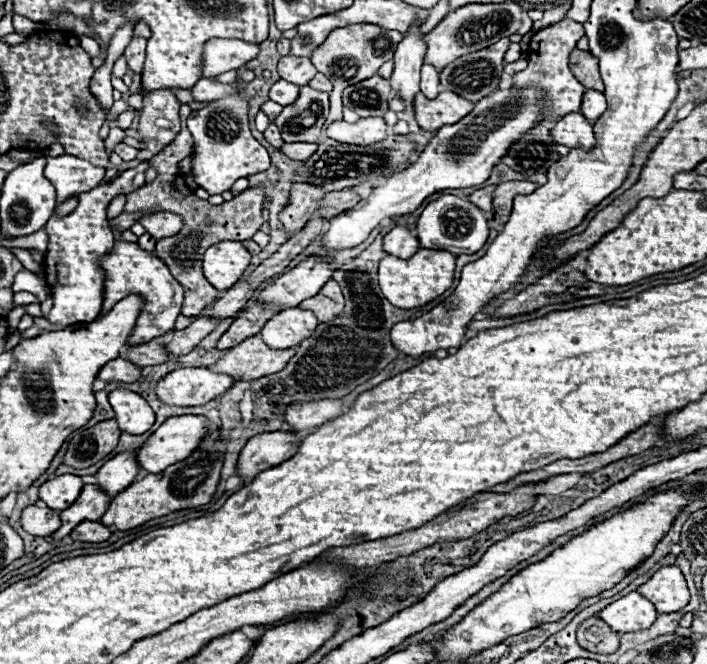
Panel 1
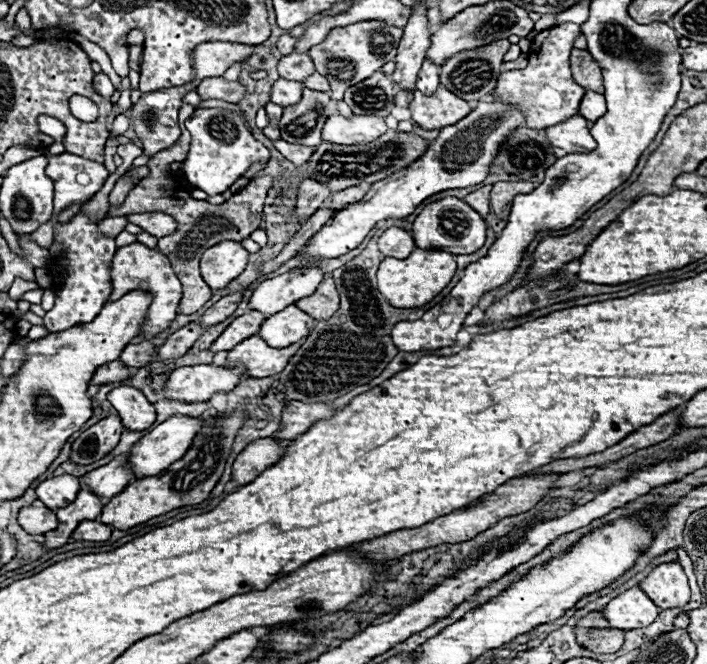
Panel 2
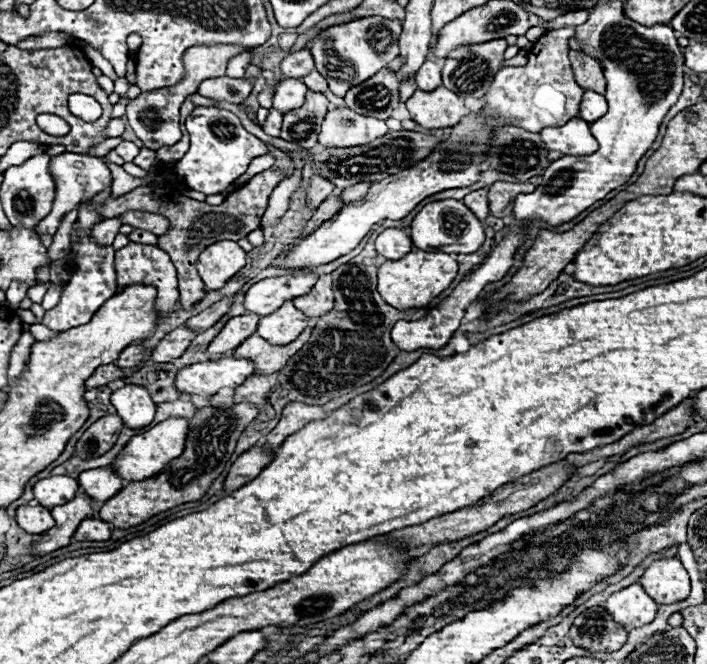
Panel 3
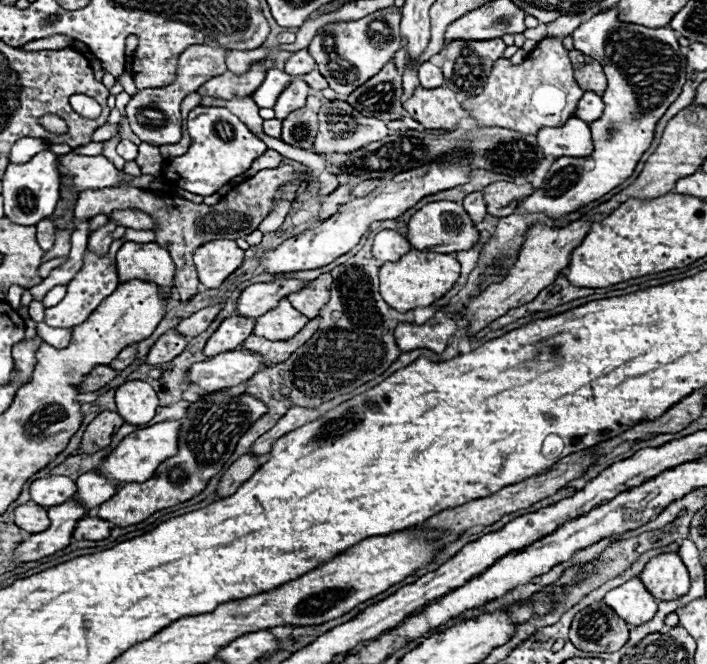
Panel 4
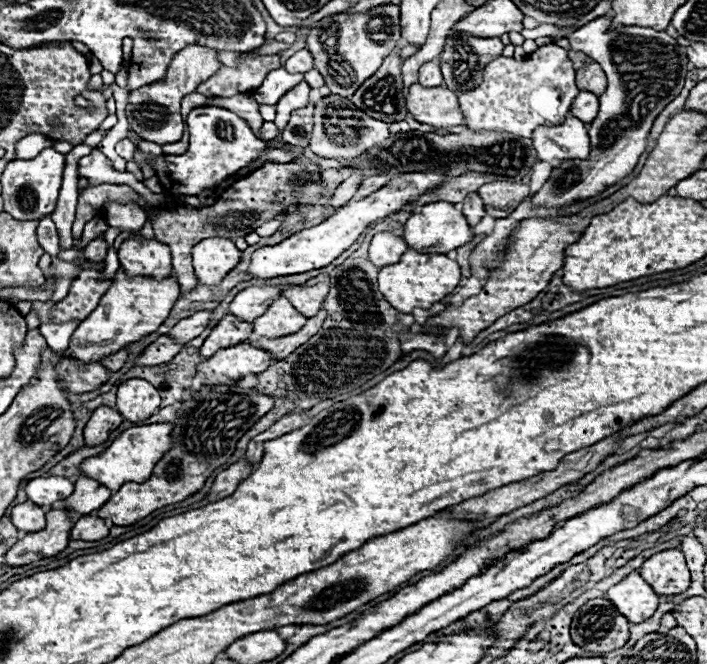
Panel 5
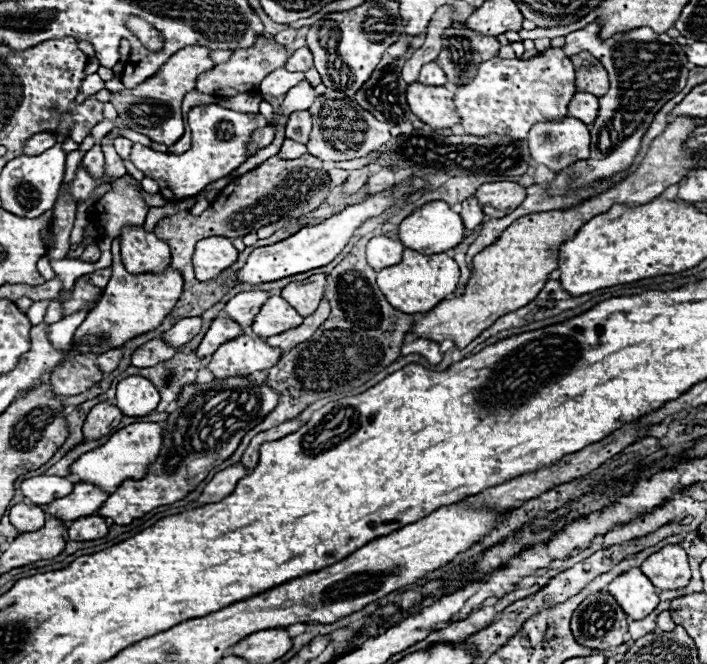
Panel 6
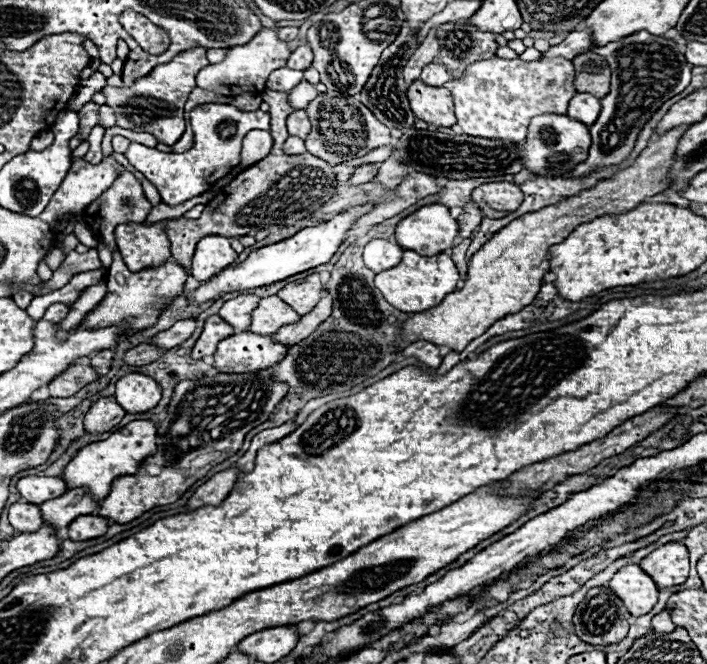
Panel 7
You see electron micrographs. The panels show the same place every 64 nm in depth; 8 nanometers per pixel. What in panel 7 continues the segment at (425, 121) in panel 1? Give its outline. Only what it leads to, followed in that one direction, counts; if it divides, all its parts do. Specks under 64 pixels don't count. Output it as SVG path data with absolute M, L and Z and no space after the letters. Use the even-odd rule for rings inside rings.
M416 80L408 88L408 100L414 116L424 122L436 128L450 128L452 124L456 124L452 94L444 86L430 88L428 84Z

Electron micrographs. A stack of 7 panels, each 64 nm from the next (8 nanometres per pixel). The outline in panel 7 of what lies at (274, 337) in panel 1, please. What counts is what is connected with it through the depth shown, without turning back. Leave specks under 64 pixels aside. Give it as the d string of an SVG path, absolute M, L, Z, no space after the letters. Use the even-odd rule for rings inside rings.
M268 296L262 298L258 308L252 312L252 332L262 332L262 334L274 334L286 324L298 322L300 316L278 296Z

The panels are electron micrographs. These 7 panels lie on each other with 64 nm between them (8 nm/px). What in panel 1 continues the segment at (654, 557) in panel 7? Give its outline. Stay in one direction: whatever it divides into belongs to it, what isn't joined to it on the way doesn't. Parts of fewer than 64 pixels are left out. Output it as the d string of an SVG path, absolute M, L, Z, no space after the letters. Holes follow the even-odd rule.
M664 566L660 568L646 584L638 588L642 596L646 596L658 610L658 614L672 614L682 610L688 600L686 580L678 566Z

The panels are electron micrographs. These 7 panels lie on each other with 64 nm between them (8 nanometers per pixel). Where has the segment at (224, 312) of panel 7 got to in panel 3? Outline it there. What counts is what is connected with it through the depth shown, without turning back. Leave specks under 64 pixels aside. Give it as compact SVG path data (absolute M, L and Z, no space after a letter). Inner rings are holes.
M288 274L288 276L260 280L246 292L244 308L248 312L268 316L268 314L276 312L284 302L310 292L314 288L316 280L318 280L316 274L300 274L300 276Z

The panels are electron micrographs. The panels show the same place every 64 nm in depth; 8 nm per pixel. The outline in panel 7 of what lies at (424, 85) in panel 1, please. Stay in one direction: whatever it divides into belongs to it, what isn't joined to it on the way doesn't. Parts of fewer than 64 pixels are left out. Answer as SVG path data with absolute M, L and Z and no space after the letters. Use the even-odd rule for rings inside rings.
M432 62L432 64L428 64L428 66L422 70L420 80L422 80L424 84L428 84L428 86L442 86L444 82L450 80L450 74L446 72L446 68L444 68L442 64Z

